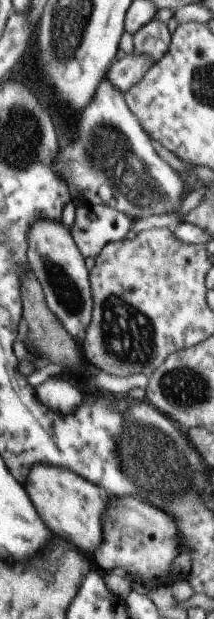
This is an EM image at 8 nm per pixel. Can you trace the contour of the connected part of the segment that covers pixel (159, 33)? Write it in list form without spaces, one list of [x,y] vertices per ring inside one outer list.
[[[152,17],[148,23],[144,23],[134,31],[132,38],[134,55],[148,55],[154,59],[154,62],[158,62],[168,49],[171,34],[168,32],[166,23]]]

